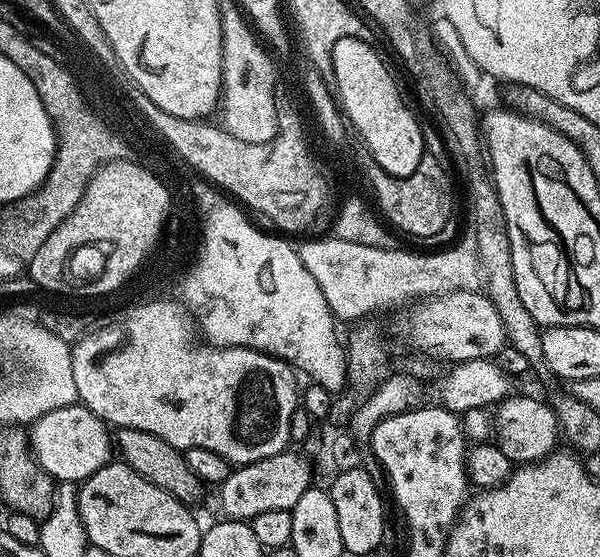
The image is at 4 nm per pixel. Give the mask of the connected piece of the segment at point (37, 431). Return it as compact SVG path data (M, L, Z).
M82 403L61 407L38 417L33 423L30 439L39 465L59 483L82 483L113 460L112 430L106 421L93 415L93 411Z

